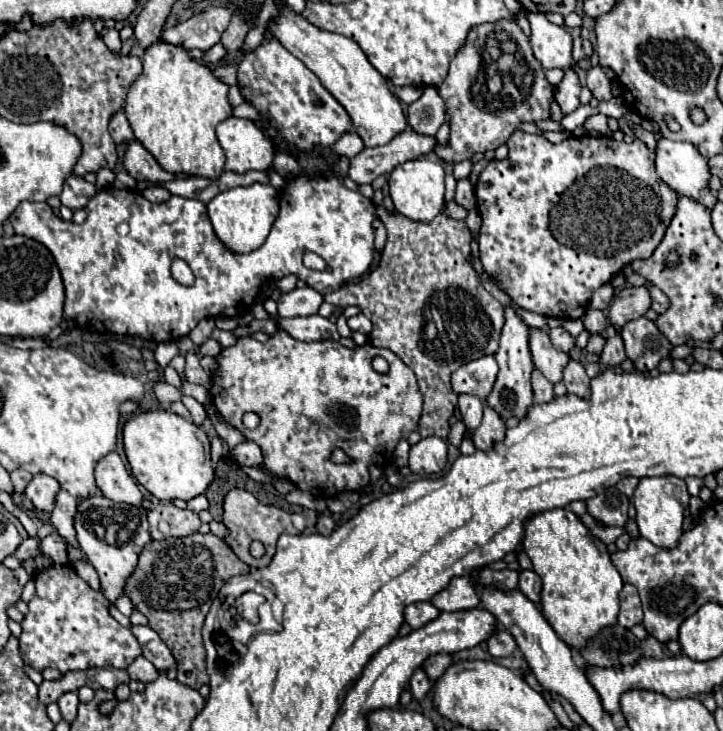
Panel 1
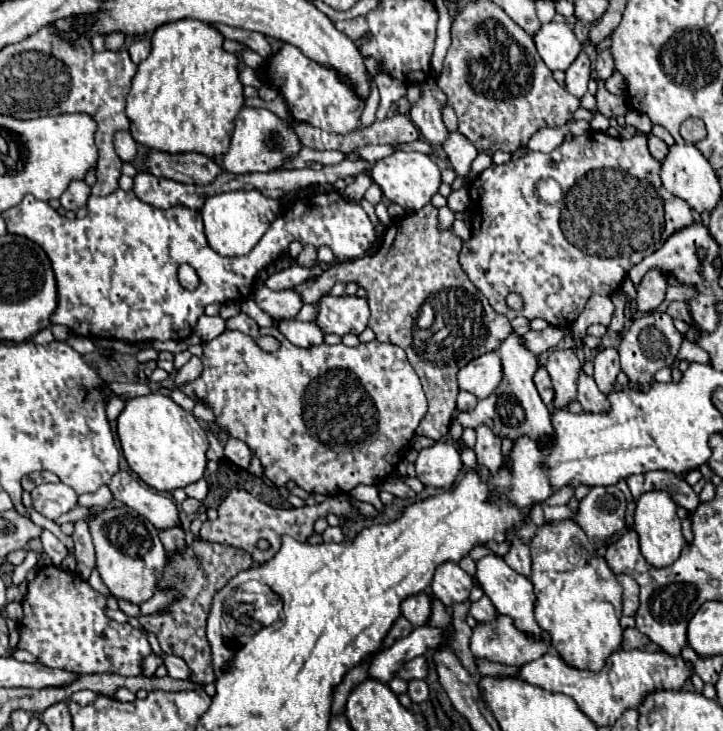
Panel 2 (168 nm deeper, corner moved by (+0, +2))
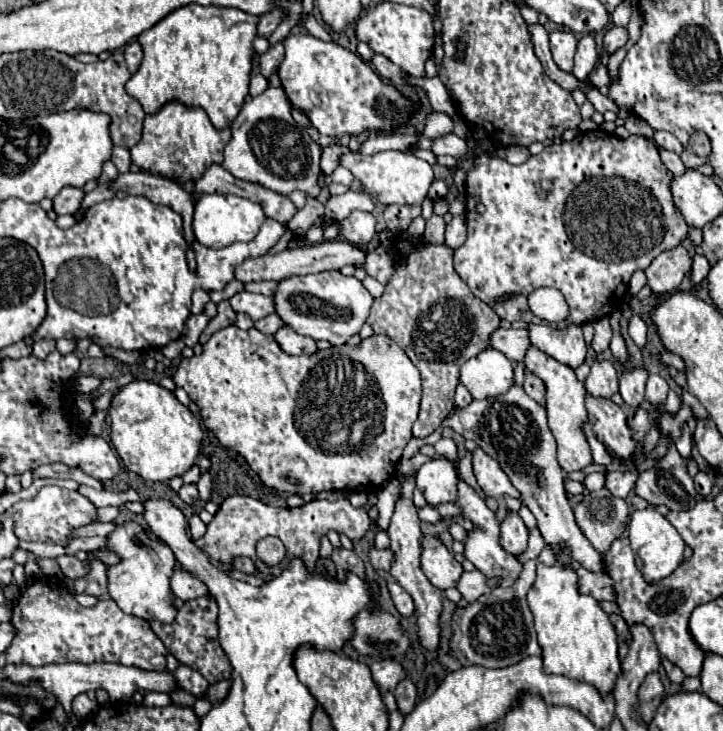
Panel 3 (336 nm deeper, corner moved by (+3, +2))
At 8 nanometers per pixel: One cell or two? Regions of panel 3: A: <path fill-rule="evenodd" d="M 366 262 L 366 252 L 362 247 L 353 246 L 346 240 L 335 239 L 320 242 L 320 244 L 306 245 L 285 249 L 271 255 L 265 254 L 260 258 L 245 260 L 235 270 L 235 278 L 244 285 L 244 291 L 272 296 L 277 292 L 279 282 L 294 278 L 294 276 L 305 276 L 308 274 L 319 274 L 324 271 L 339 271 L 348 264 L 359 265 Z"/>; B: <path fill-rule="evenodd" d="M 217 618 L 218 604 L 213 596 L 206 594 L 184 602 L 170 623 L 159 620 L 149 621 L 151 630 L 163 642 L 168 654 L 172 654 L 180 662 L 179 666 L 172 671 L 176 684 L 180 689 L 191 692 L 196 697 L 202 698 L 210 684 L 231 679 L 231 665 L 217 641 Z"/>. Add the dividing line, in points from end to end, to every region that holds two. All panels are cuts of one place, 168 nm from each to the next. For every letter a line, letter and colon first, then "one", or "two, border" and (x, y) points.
A: two, border (278, 282), (276, 280), (262, 280), (251, 281), (244, 285)
B: two, border (180, 664), (192, 667), (210, 683)

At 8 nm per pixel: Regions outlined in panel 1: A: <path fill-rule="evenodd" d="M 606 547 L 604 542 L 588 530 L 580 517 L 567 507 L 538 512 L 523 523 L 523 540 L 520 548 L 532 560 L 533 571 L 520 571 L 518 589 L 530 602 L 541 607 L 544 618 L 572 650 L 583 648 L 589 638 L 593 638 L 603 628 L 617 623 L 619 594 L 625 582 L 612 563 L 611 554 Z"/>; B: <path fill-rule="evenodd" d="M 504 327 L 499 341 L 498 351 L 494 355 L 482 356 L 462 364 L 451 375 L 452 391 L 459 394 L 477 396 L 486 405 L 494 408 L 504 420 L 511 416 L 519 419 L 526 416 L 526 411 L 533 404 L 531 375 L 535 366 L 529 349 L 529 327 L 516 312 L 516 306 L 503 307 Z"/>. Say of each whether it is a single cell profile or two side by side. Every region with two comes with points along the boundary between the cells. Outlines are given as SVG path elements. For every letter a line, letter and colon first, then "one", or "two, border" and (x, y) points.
A: two, border (533, 570), (541, 579), (541, 606)
B: two, border (494, 355), (498, 371), (484, 401)

